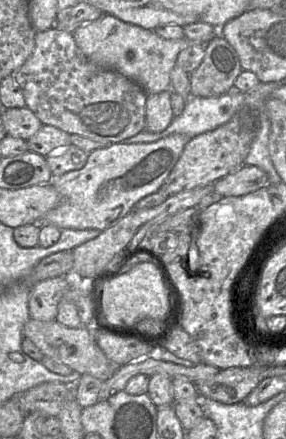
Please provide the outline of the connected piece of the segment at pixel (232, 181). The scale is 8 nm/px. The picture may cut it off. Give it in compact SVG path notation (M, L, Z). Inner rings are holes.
M242 165L216 180L213 190L222 197L241 196L254 192L268 183L269 178L264 170L255 165Z

